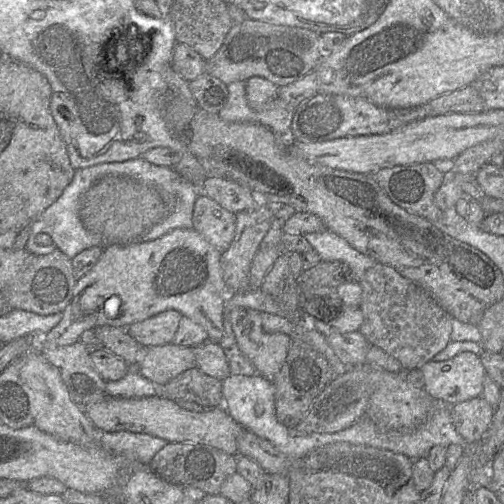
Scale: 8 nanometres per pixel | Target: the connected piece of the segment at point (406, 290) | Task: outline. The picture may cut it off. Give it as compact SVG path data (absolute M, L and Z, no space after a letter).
M377 264L365 273L360 284L360 308L364 314L360 332L371 345L397 359L404 371L420 369L451 341L453 317L425 290L393 267Z

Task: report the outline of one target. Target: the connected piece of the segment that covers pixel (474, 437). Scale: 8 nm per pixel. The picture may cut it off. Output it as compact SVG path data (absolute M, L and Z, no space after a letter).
M482 396L451 406L457 432L468 444L478 442L490 427L495 408Z

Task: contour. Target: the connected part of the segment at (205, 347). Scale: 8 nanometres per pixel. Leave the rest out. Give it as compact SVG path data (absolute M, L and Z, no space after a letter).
M206 341L194 347L196 368L219 380L231 375L226 355L219 344Z

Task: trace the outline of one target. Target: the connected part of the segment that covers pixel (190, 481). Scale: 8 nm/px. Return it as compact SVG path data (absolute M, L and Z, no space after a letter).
M168 442L155 454L149 466L163 480L184 486L192 486L207 495L220 494L224 481L237 472L237 456L204 444Z

